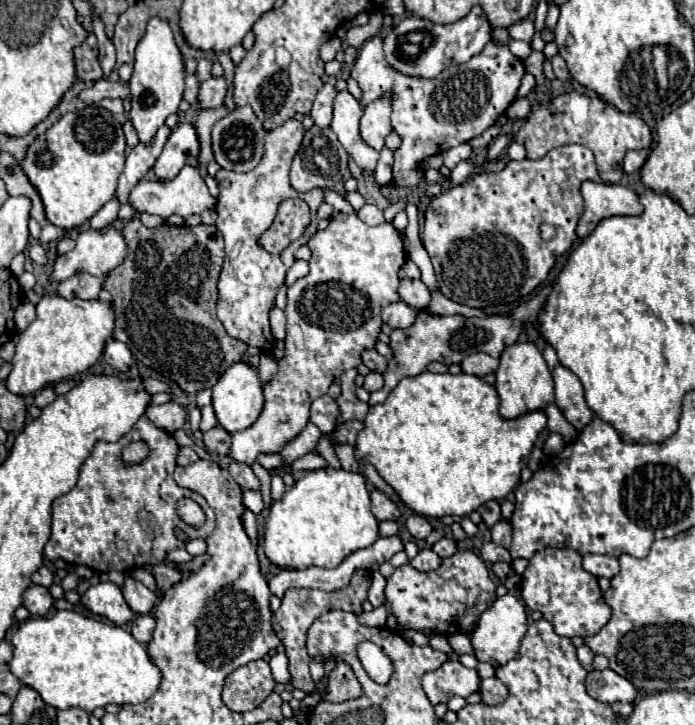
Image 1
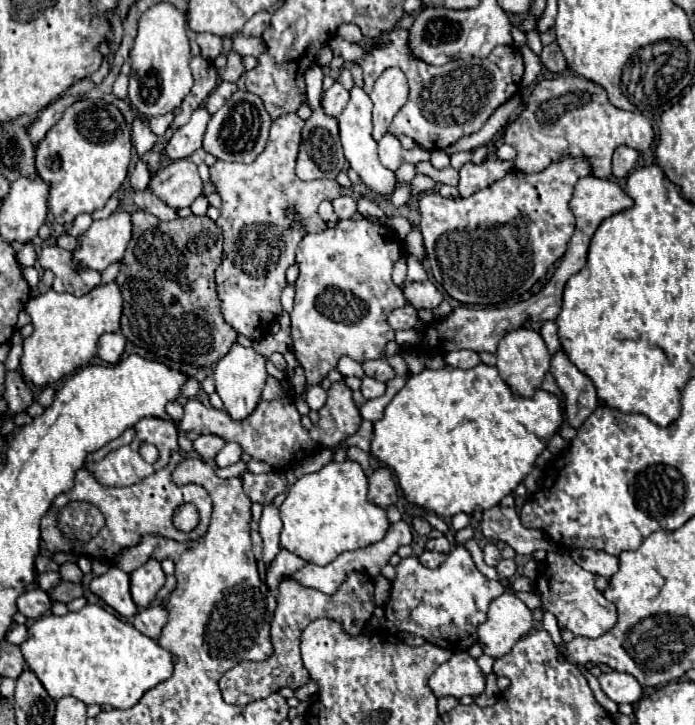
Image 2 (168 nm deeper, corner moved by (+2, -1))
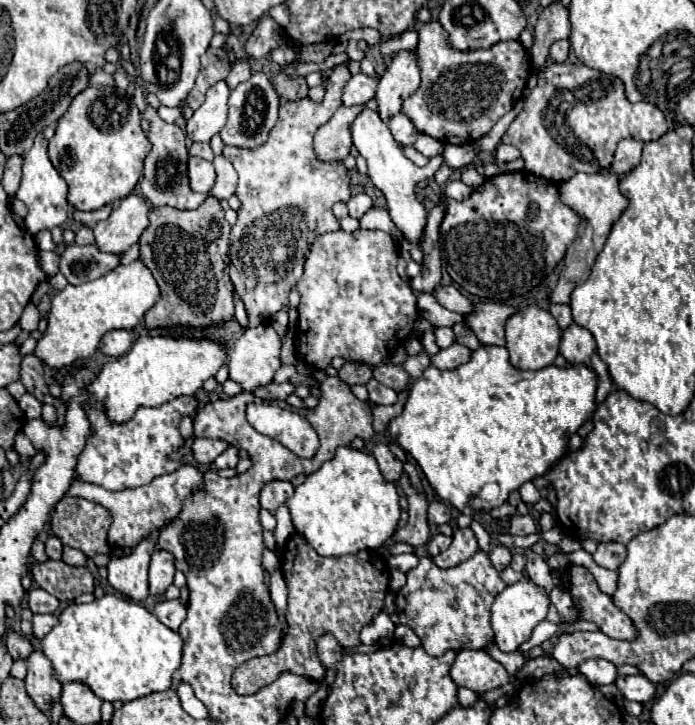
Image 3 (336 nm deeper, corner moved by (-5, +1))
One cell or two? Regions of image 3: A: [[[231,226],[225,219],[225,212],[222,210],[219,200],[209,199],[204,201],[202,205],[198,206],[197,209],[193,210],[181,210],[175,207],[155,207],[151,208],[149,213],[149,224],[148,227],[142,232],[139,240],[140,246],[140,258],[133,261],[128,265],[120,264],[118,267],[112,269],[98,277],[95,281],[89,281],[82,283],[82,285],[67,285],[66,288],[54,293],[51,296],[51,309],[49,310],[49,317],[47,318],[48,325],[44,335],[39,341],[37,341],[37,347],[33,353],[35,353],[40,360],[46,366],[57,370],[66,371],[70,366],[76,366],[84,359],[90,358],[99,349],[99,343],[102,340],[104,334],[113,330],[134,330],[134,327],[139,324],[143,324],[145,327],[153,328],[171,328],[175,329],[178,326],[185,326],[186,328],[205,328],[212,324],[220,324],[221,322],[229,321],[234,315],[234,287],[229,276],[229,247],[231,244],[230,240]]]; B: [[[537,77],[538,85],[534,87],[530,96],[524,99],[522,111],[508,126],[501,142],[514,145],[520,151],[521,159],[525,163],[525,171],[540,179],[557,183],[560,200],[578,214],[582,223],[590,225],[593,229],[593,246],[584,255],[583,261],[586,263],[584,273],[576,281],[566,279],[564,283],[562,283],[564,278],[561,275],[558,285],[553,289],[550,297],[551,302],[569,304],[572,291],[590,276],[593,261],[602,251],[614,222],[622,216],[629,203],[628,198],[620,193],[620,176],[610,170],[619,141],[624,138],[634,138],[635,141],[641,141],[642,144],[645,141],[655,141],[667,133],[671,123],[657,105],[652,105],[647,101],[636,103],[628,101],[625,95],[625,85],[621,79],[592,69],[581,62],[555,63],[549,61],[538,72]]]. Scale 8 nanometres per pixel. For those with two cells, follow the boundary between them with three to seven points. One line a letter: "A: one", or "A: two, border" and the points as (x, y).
A: two, border (138, 258), (153, 276), (160, 295), (144, 314), (142, 322)
B: two, border (609, 170), (598, 170), (592, 173), (575, 172), (558, 184)

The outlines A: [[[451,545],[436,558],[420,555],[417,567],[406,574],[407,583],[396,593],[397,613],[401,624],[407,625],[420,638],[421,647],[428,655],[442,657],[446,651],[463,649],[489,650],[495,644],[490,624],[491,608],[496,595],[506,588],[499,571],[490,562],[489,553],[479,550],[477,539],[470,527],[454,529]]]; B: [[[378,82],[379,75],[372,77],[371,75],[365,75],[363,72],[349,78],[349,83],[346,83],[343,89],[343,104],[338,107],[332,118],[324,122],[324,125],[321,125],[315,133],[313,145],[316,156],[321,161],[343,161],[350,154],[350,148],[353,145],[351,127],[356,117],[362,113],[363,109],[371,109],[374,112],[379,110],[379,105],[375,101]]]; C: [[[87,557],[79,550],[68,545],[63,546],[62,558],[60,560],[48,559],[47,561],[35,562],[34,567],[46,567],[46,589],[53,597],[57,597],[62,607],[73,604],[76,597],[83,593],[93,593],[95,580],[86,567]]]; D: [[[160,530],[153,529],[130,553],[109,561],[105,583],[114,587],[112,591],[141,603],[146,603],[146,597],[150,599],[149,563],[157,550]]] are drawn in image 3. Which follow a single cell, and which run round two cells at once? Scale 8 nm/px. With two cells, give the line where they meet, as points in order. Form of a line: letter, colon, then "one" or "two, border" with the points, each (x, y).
A: two, border (479, 550), (465, 560), (448, 568), (439, 566), (433, 561), (433, 558)
B: two, border (374, 99), (371, 98), (363, 104), (343, 104)
C: two, border (61, 560), (70, 565), (85, 566)
D: one

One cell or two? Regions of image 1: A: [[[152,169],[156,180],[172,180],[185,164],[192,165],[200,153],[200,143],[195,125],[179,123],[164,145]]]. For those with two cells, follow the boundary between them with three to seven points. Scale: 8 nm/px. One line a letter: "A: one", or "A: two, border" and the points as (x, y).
A: one

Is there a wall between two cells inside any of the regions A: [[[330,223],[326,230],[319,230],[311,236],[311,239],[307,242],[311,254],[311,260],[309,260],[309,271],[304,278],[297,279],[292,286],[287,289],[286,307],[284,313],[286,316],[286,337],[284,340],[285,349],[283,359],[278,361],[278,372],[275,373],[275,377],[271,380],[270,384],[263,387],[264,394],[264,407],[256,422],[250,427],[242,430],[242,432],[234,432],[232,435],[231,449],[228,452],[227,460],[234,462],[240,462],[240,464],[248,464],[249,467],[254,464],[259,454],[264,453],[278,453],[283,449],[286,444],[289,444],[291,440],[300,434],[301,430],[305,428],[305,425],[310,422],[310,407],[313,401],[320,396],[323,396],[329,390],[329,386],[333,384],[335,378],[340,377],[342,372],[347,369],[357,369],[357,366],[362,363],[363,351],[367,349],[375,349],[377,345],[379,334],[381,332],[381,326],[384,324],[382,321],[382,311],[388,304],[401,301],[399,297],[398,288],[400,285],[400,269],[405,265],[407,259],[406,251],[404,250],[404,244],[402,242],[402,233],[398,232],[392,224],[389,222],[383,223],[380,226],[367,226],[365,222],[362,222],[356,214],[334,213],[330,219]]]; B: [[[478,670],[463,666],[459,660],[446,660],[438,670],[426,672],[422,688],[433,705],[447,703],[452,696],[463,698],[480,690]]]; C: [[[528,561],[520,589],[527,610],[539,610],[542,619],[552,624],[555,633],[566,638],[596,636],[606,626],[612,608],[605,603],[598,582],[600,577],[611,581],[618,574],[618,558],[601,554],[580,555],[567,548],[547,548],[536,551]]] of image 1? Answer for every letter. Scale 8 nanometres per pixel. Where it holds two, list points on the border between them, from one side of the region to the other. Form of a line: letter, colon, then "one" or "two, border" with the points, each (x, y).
A: one
B: one
C: two, border (582, 555), (582, 567), (598, 578)

